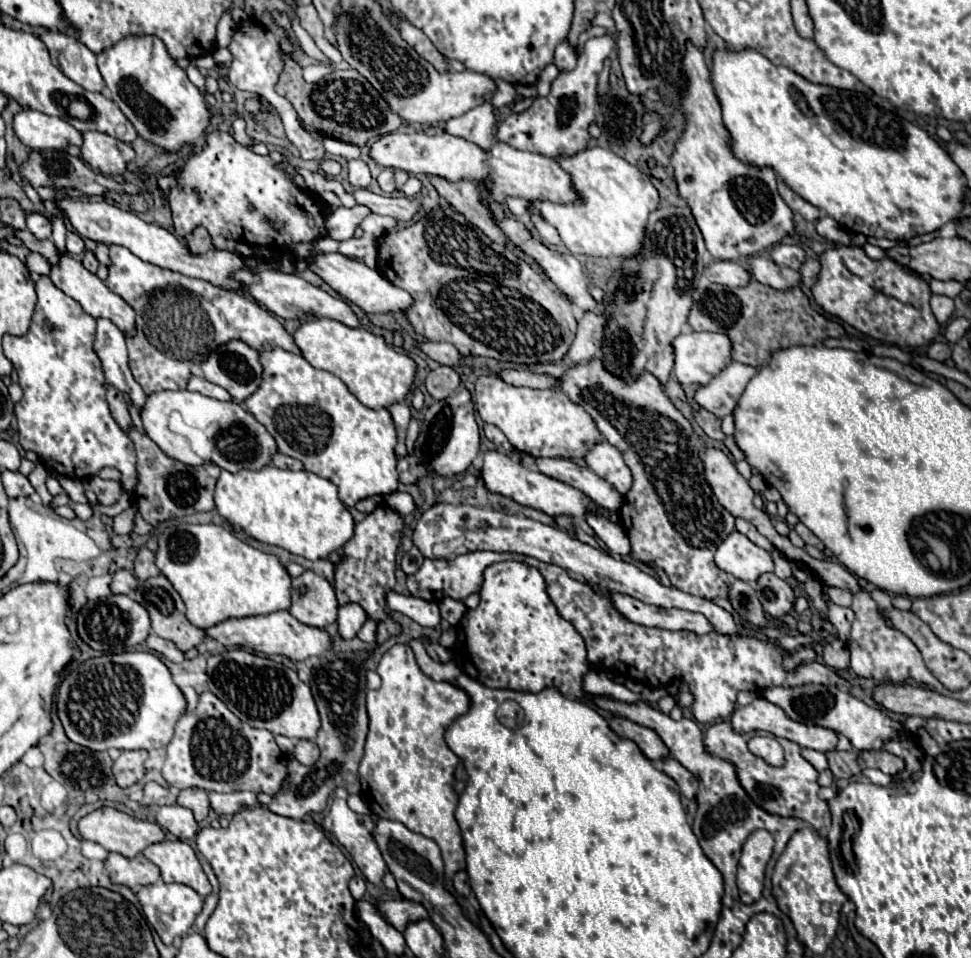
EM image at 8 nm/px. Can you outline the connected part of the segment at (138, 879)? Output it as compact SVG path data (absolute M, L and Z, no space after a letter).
M110 853L104 861L104 867L110 875L112 883L136 887L136 885L150 885L158 883L160 871L154 863L150 863L146 857L134 857L128 859L120 853Z

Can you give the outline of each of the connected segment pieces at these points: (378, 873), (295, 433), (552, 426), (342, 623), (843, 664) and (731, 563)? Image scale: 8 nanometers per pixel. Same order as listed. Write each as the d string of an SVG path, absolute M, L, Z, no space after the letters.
M336 789L334 793L334 803L330 807L330 813L328 813L328 831L336 837L336 841L340 845L344 845L344 849L350 853L350 857L354 859L354 863L358 865L358 869L364 873L364 877L376 885L376 887L382 887L382 879L386 875L386 863L372 839L372 829L374 829L374 821L368 817L368 815L358 815L354 811L350 811L350 807L346 805L346 799L348 799L348 791L346 789Z
M286 349L260 351L260 363L264 367L262 381L258 389L244 401L248 413L260 421L268 433L276 439L278 451L302 461L306 471L312 471L338 487L338 497L344 505L354 507L360 499L372 495L390 495L398 487L396 473L396 427L388 409L368 409L364 407L346 385L328 371L312 367L302 355L296 355Z
M482 375L474 385L474 403L480 419L496 425L518 451L532 453L534 457L574 459L584 457L592 443L602 441L590 415L580 405L574 405L562 391L514 387L494 375Z
M350 603L350 605L340 607L338 609L338 621L336 621L340 637L342 639L348 639L348 635L350 635L350 639L356 637L358 629L364 625L366 619L368 619L368 615L364 613L364 609L360 605Z
M838 637L828 639L822 645L822 661L834 671L850 671L850 653Z
M732 531L716 551L716 565L736 579L754 583L760 575L774 571L770 553L754 545L746 535Z

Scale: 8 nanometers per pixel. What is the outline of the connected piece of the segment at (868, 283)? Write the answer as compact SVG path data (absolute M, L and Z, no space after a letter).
M840 245L834 249L826 249L824 253L820 253L818 259L822 269L820 269L818 281L812 287L812 293L814 293L816 305L820 305L826 313L838 317L840 321L848 323L850 327L862 331L872 339L892 343L908 351L912 351L914 347L920 347L920 343L932 343L932 339L938 335L940 327L930 309L932 291L928 281L924 281L918 273L910 271L908 267L900 267L890 259L880 259L880 261L870 259L862 247Z

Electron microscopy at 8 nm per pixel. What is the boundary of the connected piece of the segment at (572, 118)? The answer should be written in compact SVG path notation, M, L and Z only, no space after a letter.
M610 35L588 39L584 45L584 53L578 57L578 65L572 71L562 71L554 79L550 95L546 99L534 99L534 103L522 113L512 113L498 127L496 137L516 149L540 153L546 157L572 155L588 147L588 137L590 137L588 127L594 121L594 111L596 111L598 75L614 45L616 43Z

